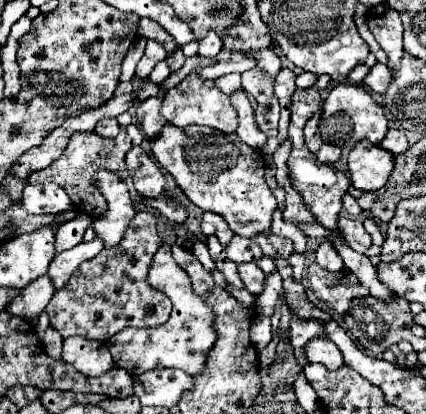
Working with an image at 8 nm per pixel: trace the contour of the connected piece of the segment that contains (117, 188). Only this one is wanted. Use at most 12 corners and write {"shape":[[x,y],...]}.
{"shape":[[101,170],[97,184],[107,212],[91,226],[105,248],[123,238],[137,212],[129,190],[113,172]]}

